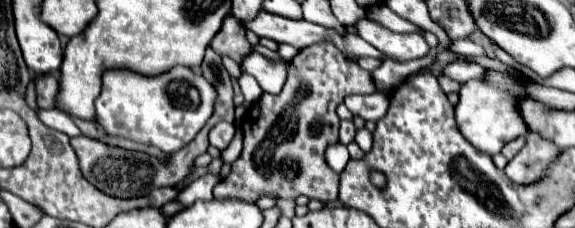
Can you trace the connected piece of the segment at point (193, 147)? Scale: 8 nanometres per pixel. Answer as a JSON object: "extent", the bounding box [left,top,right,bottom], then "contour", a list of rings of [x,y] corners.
{"extent":[71,110,227,198],"contour":[[[223,110],[219,114],[213,114],[213,118],[209,120],[209,124],[197,134],[197,138],[191,144],[187,144],[185,148],[181,148],[179,152],[167,156],[167,160],[159,160],[159,158],[143,154],[143,152],[131,152],[131,150],[123,150],[123,148],[117,148],[117,146],[109,146],[109,144],[85,138],[85,136],[71,138],[71,146],[77,152],[83,176],[93,186],[97,186],[101,192],[107,192],[109,196],[139,198],[139,196],[147,196],[151,190],[161,188],[161,186],[173,186],[173,188],[179,186],[179,182],[185,180],[193,172],[195,158],[207,150],[207,146],[209,146],[209,140],[207,140],[209,128],[215,122],[223,120],[225,116],[227,114]]]}

